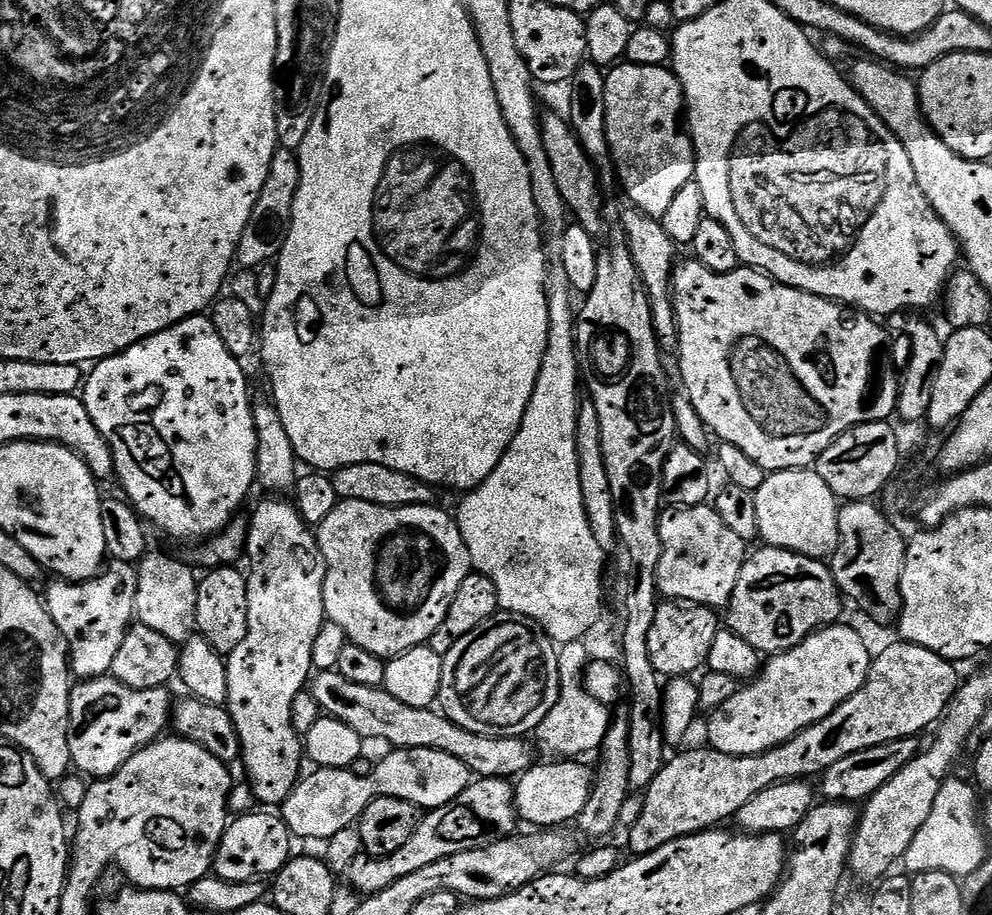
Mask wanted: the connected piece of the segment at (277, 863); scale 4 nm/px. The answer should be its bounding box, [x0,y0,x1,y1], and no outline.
[215,810,294,882]

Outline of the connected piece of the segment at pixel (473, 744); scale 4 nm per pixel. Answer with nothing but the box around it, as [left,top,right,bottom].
[310,670,534,778]

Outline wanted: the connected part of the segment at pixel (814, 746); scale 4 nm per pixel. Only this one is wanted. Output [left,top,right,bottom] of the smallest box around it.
[628,642,962,857]

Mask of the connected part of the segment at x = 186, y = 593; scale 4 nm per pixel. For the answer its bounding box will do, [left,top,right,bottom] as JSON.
[136,550,198,646]

